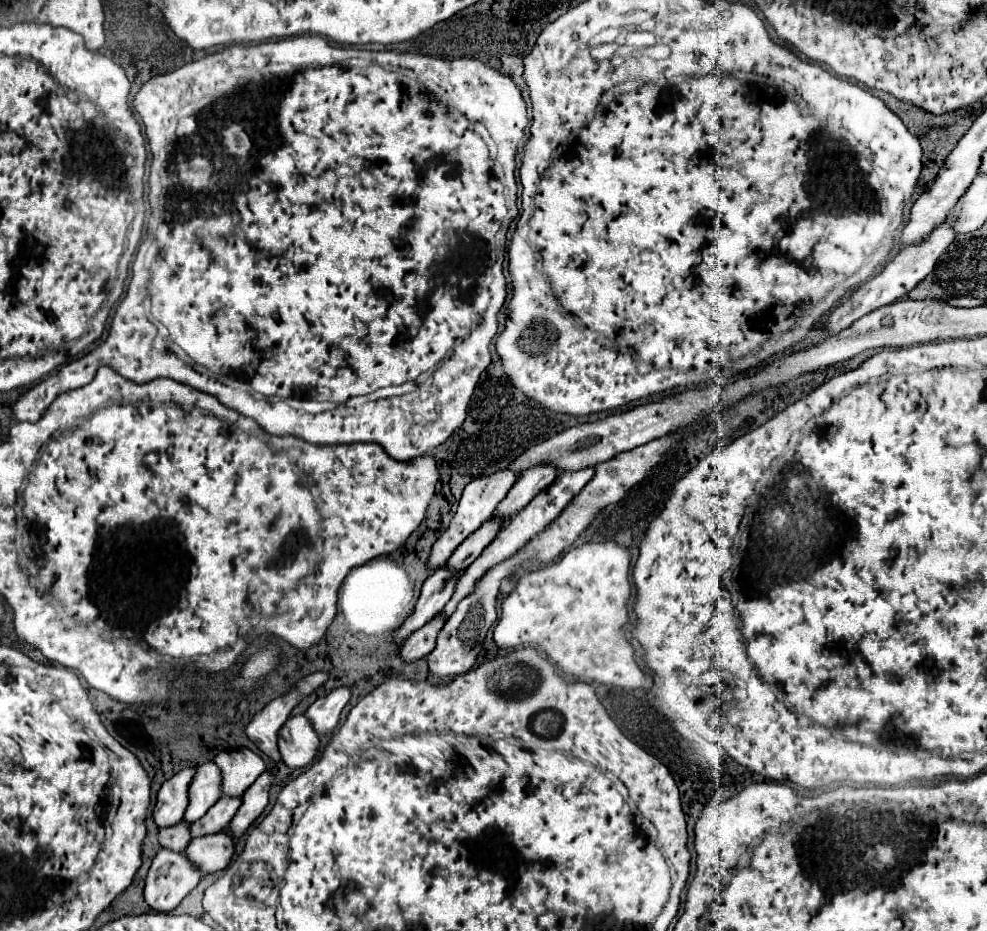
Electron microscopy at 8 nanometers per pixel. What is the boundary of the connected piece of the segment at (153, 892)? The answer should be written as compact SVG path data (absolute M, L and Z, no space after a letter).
M161 848L145 880L145 900L151 908L169 912L199 884L201 876L185 852Z

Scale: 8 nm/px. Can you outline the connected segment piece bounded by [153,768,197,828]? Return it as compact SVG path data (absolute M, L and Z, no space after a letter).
M183 768L161 786L157 794L157 804L153 808L153 818L159 828L167 828L183 820L183 814L187 810L189 786L195 772L197 768Z

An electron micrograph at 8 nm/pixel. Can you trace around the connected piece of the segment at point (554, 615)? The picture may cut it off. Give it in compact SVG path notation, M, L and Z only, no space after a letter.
M591 542L591 544L583 544L579 548L573 548L569 550L561 560L549 564L549 566L543 566L535 572L529 572L529 574L523 574L515 586L515 590L503 600L503 614L501 614L501 620L497 622L495 630L493 630L493 638L495 642L501 646L501 648L519 648L523 647L534 647L547 654L548 659L554 663L556 668L567 676L568 678L577 679L579 681L588 684L611 684L611 686L619 686L621 690L629 692L635 690L635 688L649 688L651 686L651 678L635 664L635 658L633 658L633 648L631 644L623 638L623 626L627 622L627 610L625 610L625 604L629 600L629 592L631 592L631 586L629 586L629 550L623 548L623 546L617 546L613 542Z

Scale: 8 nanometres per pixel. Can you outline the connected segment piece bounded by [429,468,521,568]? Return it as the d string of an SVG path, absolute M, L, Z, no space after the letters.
M503 468L491 476L481 476L481 478L475 478L471 480L465 490L463 490L463 496L459 500L459 508L457 508L457 514L455 518L451 520L449 528L439 536L439 540L433 544L433 552L431 552L431 558L429 558L429 566L431 568L439 568L439 566L445 566L445 562L449 560L449 556L455 552L455 548L469 536L473 534L485 520L489 520L495 512L495 508L499 506L499 502L507 496L507 492L513 488L513 484L521 478L521 472L515 472L515 470L509 470L509 468Z

